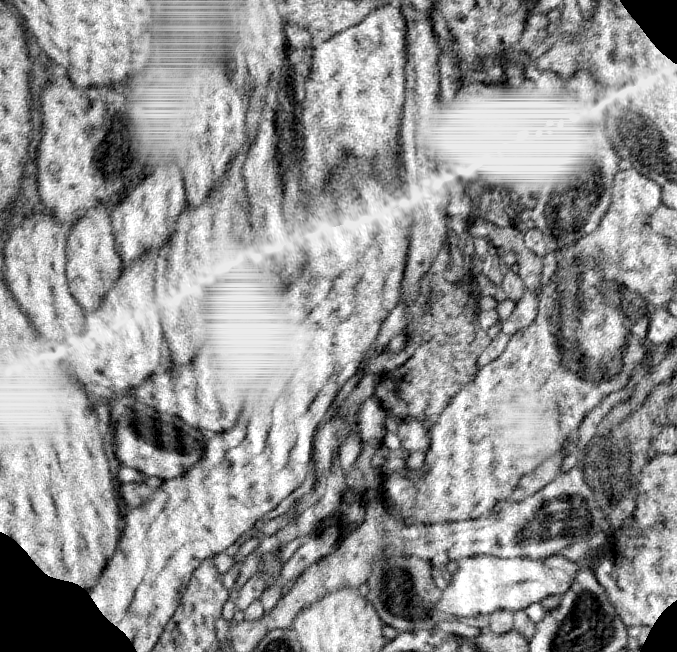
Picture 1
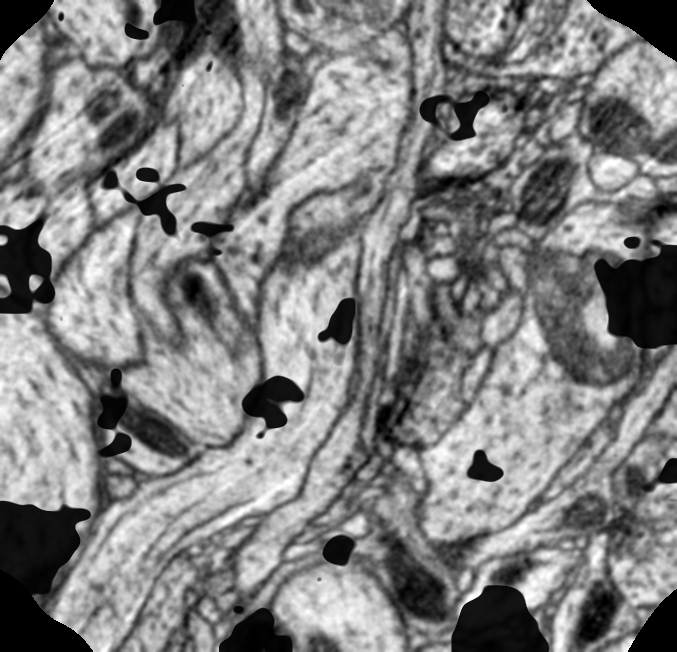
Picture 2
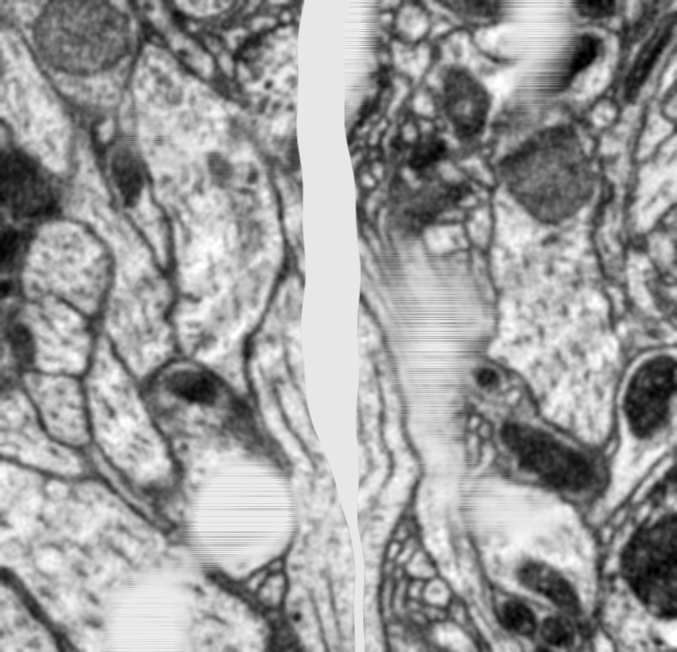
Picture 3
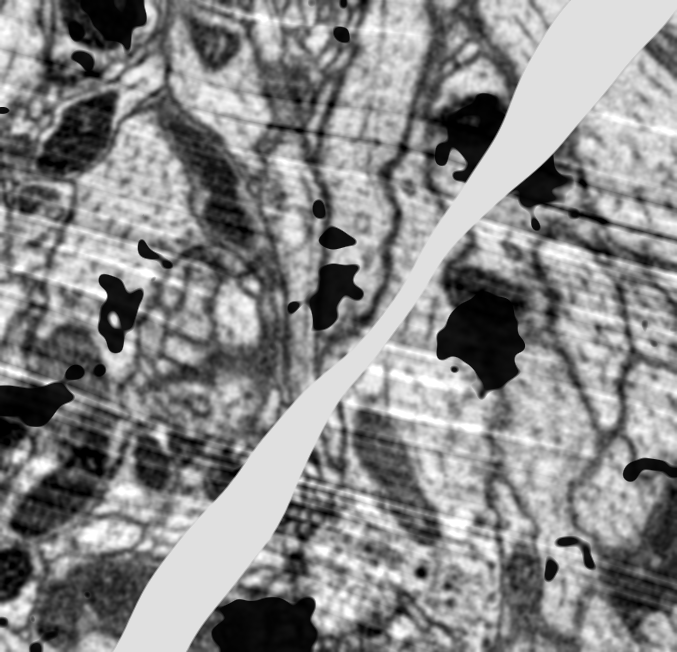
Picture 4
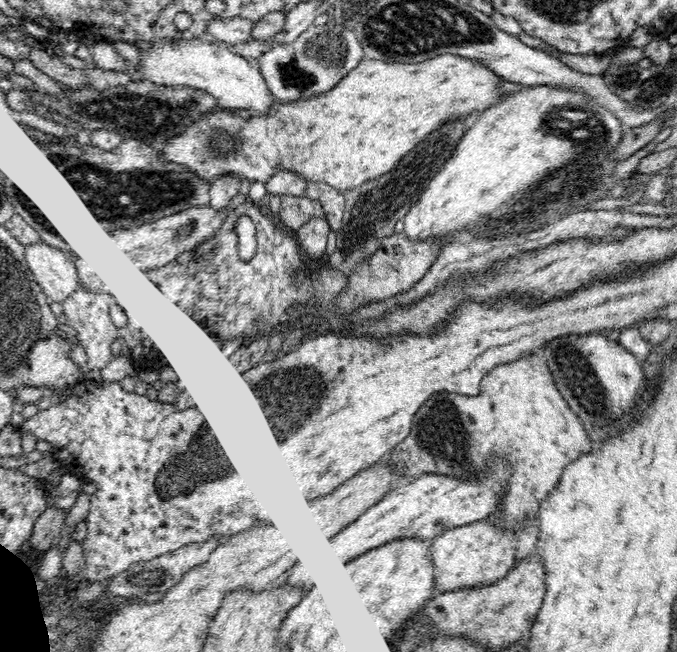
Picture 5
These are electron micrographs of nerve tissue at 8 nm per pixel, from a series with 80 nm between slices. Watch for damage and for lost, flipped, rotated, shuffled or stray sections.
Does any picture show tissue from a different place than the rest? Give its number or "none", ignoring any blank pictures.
none

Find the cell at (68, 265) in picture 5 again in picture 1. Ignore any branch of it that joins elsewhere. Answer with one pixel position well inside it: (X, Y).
(596, 298)

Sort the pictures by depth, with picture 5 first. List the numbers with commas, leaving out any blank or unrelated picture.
5, 4, 3, 2, 1

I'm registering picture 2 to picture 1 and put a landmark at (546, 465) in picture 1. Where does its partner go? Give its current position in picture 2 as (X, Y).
(565, 475)

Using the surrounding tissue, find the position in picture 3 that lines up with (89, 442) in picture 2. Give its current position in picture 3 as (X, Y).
(230, 584)

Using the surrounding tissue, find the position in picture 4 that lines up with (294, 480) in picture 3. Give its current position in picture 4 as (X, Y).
(397, 159)

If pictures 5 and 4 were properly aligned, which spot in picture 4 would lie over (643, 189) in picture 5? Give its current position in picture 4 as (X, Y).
(325, 16)

